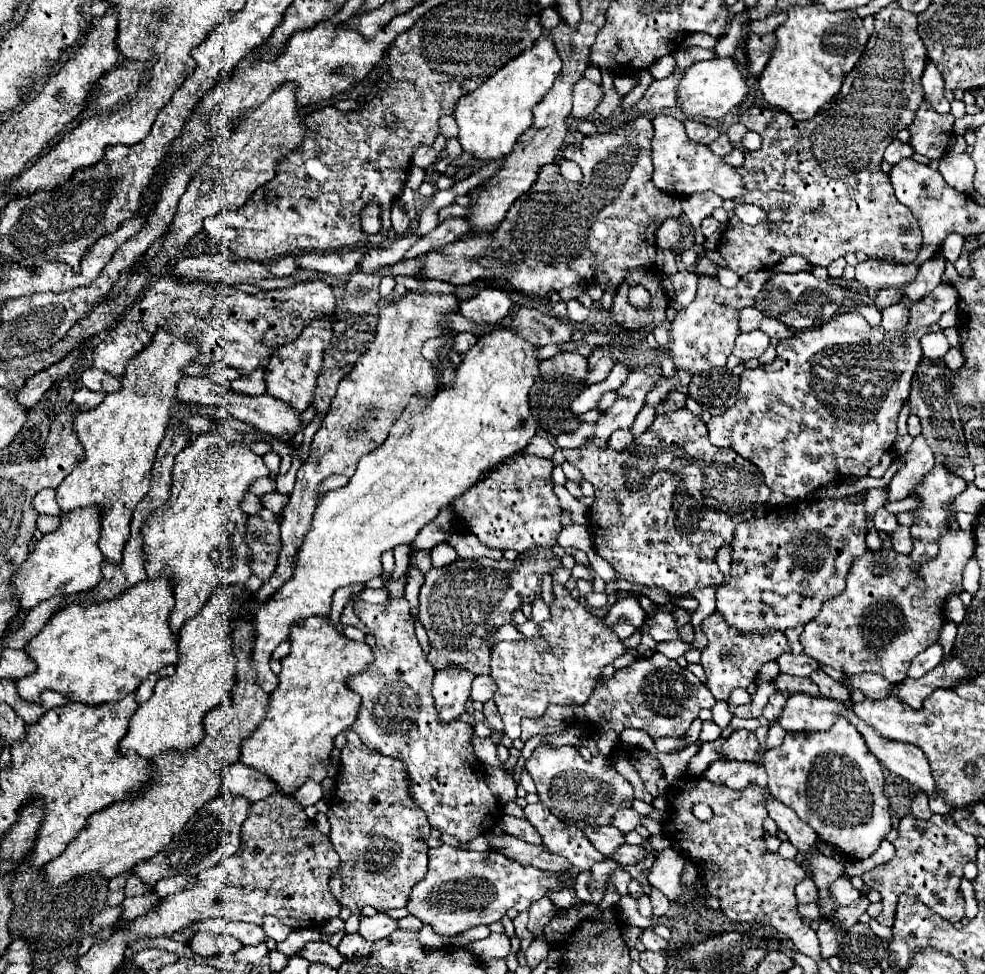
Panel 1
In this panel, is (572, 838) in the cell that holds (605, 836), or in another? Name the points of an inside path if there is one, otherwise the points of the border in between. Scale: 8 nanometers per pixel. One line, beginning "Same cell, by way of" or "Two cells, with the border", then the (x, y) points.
Two cells, with the border (582, 830), (584, 832), (584, 835), (588, 838), (588, 841), (590, 841), (590, 843), (592, 843), (592, 845), (594, 845), (594, 847), (607, 858)

